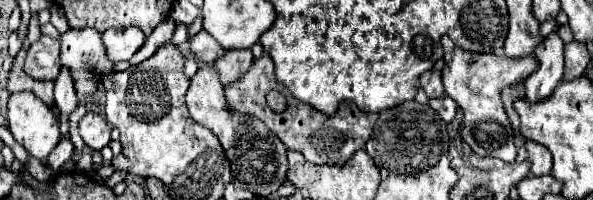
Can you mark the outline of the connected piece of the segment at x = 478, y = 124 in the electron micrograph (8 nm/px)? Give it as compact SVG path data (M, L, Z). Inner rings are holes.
M443 36L441 44L445 50L443 54L445 66L441 70L445 94L451 96L465 114L459 128L461 138L471 146L471 150L477 156L495 156L503 162L513 162L517 156L517 148L513 142L511 124L503 110L501 88L523 82L539 66L537 58L535 56L509 58L505 54L493 54L493 52L483 52L483 54L467 52L463 48L457 48L449 36Z

